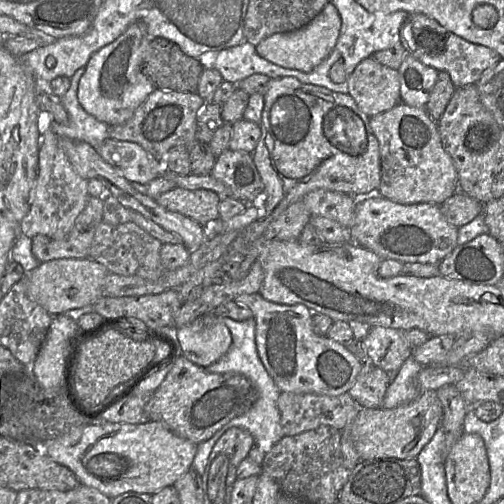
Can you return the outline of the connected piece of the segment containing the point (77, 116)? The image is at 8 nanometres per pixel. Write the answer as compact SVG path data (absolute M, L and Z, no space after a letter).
M78 69L75 72L70 78L69 89L60 97L61 103L69 116L68 122L60 124L52 120L50 129L58 137L83 141L97 149L110 137L109 130L111 126L87 113L79 103L77 90L83 72L84 69Z

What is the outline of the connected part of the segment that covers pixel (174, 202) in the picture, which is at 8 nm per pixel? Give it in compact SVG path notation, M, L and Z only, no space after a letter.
M174 187L157 198L157 202L165 209L191 218L203 227L220 218L220 201L214 191L187 190L180 187Z

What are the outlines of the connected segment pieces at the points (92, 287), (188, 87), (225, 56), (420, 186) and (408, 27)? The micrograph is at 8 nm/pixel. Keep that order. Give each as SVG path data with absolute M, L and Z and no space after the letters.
M61 258L40 263L38 267L26 273L27 295L42 306L50 315L66 313L95 303L102 298L102 280L109 273L101 263L91 258Z
M161 37L151 38L142 56L142 73L162 90L197 93L203 69L198 59Z
M247 41L219 51L214 59L214 68L224 81L234 84L253 74L264 74L270 79L292 75L291 69L283 68L261 57L255 47Z
M398 103L388 111L370 117L370 127L378 140L381 182L378 193L399 204L442 205L458 188L458 171L444 149L437 123L425 108Z
M421 13L410 14L400 29L400 35L407 54L437 71L446 71L456 88L477 83L485 70L502 59L494 50L457 36L435 19Z

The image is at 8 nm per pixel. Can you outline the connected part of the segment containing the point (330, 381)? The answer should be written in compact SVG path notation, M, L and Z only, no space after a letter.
M259 292L240 294L233 300L253 312L258 355L281 392L326 396L339 396L349 392L364 363L345 345L329 336L317 335L313 328L313 313L308 307L303 304L272 302Z

